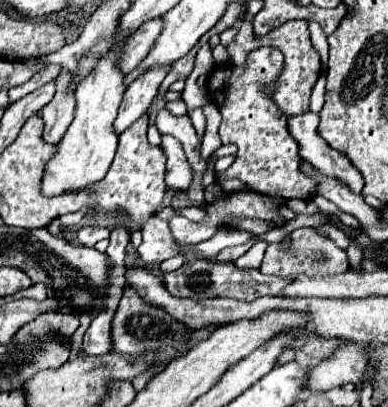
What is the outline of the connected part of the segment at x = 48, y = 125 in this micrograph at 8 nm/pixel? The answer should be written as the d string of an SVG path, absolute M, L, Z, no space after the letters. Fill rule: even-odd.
M66 69L56 79L54 99L42 109L46 143L58 143L74 117L74 93L70 93L70 97L62 97L62 85L66 85Z

